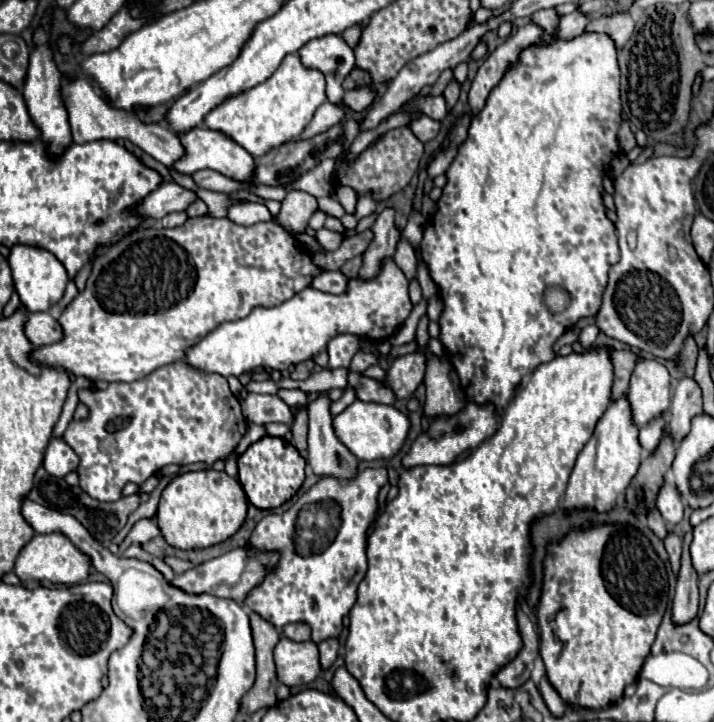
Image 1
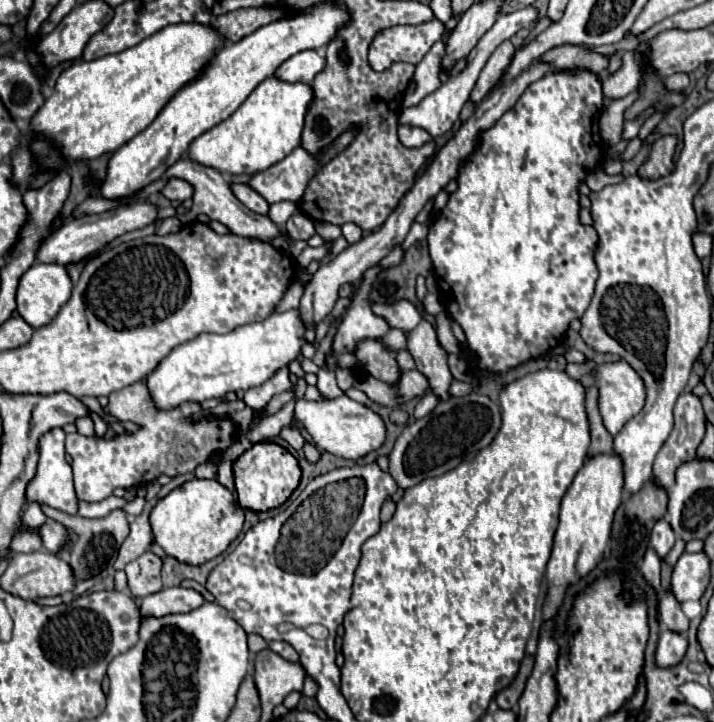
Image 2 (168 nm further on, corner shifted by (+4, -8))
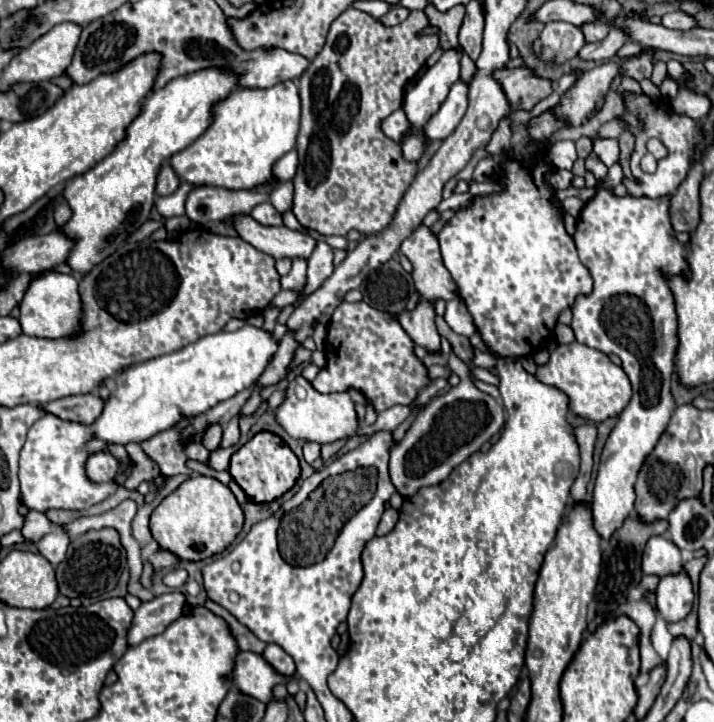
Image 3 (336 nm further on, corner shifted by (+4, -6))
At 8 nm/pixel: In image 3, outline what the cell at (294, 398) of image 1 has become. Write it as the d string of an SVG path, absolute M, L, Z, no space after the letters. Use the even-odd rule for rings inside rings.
M342 302L328 324L326 340L326 368L322 368L312 382L318 392L344 392L348 388L360 390L368 396L376 412L388 410L396 404L410 404L416 392L426 386L428 374L414 356L414 342L404 328L390 320L386 312L370 308L366 302Z

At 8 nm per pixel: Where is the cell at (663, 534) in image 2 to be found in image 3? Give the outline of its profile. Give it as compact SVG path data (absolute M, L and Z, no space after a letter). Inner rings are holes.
M666 536L650 538L644 550L642 570L644 574L658 574L658 576L680 572L682 562L680 562L678 546L670 542Z

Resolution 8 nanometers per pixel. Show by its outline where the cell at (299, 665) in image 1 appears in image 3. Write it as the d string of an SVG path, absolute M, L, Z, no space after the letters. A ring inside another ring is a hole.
M240 652L236 658L236 668L232 674L232 682L234 686L268 704L272 700L272 690L278 684L288 684L292 680L292 676L284 678L284 674L276 674L276 670L272 670L272 666L268 666L268 662L264 662L262 654L256 652Z

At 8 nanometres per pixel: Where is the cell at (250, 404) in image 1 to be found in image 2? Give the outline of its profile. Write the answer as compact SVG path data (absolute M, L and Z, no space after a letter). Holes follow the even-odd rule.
M284 428L282 432L280 432L280 436L294 448L294 450L302 450L302 446L304 446L304 438L302 438L302 434L298 432L298 430L294 430L294 428Z

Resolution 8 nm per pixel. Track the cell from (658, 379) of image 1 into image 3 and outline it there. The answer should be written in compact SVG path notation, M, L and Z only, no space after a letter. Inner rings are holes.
M580 342L560 344L552 354L548 366L538 368L536 378L544 384L556 386L570 398L570 410L578 416L584 416L592 422L604 422L616 418L628 406L632 398L632 386L622 366L610 362L610 358L594 348L588 348Z

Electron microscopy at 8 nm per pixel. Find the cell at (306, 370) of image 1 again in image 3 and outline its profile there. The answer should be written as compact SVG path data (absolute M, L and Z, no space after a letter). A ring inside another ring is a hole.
M336 440L336 442L332 442L332 444L323 444L321 446L321 454L320 458L322 458L322 462L326 462L326 460L330 460L342 446L346 444L346 440Z

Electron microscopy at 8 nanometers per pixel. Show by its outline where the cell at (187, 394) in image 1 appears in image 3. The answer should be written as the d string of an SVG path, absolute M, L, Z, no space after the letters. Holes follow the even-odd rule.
M100 450L100 452L92 452L86 460L86 476L92 482L112 482L116 472L120 470L122 462L112 456L108 450Z

